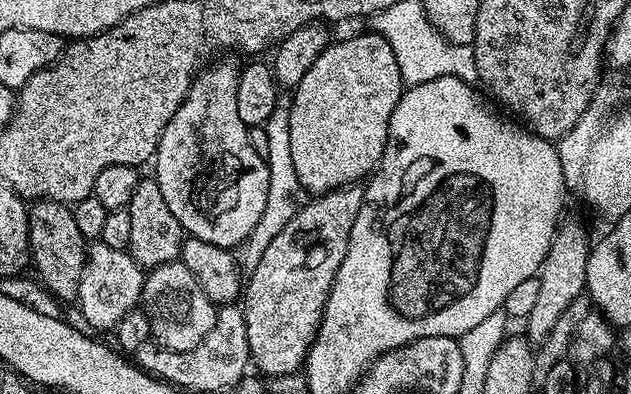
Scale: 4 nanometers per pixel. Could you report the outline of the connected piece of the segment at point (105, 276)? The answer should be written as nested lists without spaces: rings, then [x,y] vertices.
[[[93,243],[86,252],[78,297],[80,312],[89,324],[87,327],[115,329],[116,324],[122,322],[124,315],[141,303],[145,279],[145,269],[137,264],[127,250],[114,250],[114,246]]]

